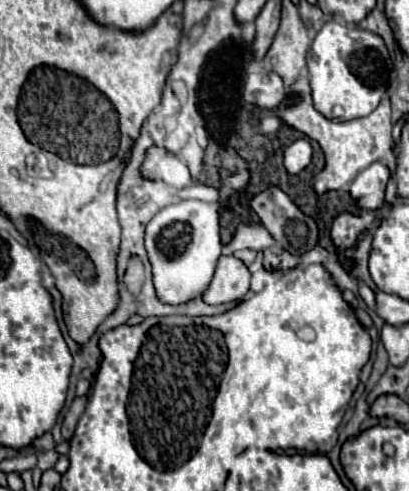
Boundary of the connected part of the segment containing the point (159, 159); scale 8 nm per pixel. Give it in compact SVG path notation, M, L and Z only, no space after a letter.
M150 148L148 150L146 160L142 164L142 172L148 178L164 180L178 190L192 184L188 166L182 160L178 160L174 154L168 154L162 148Z

